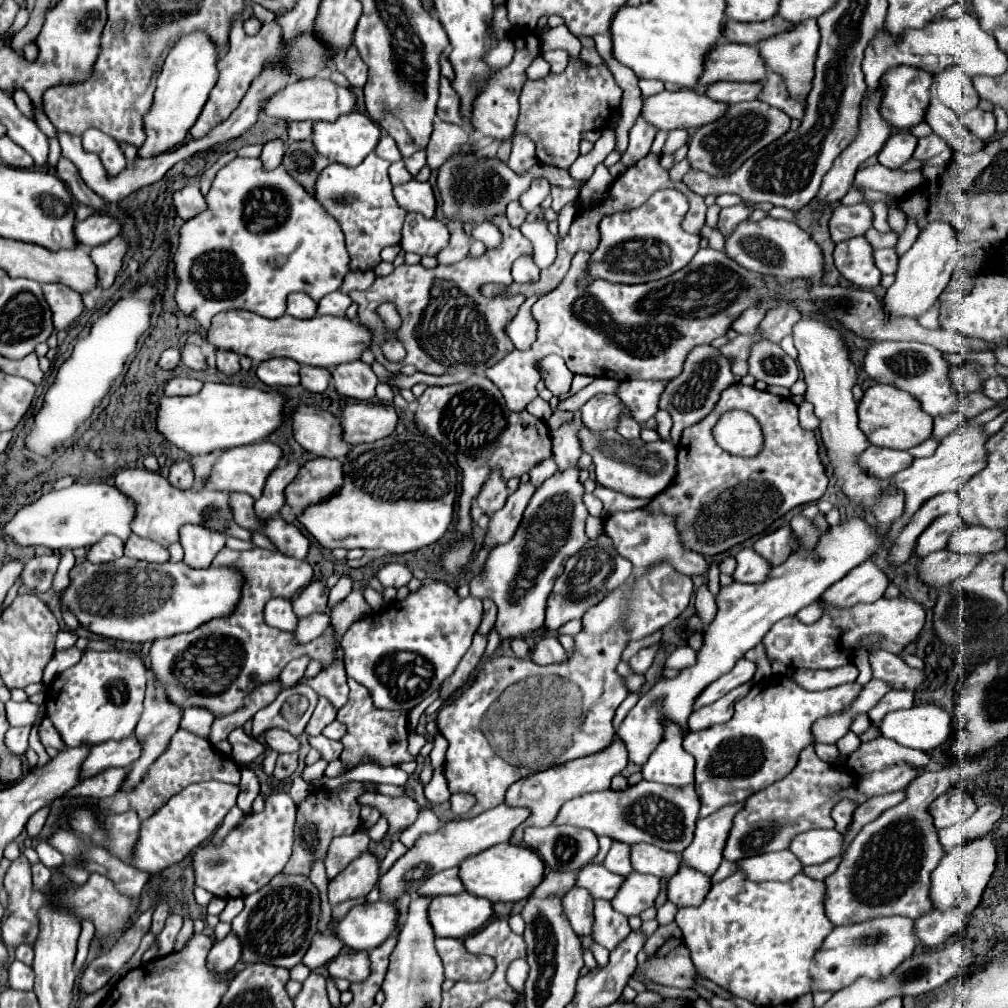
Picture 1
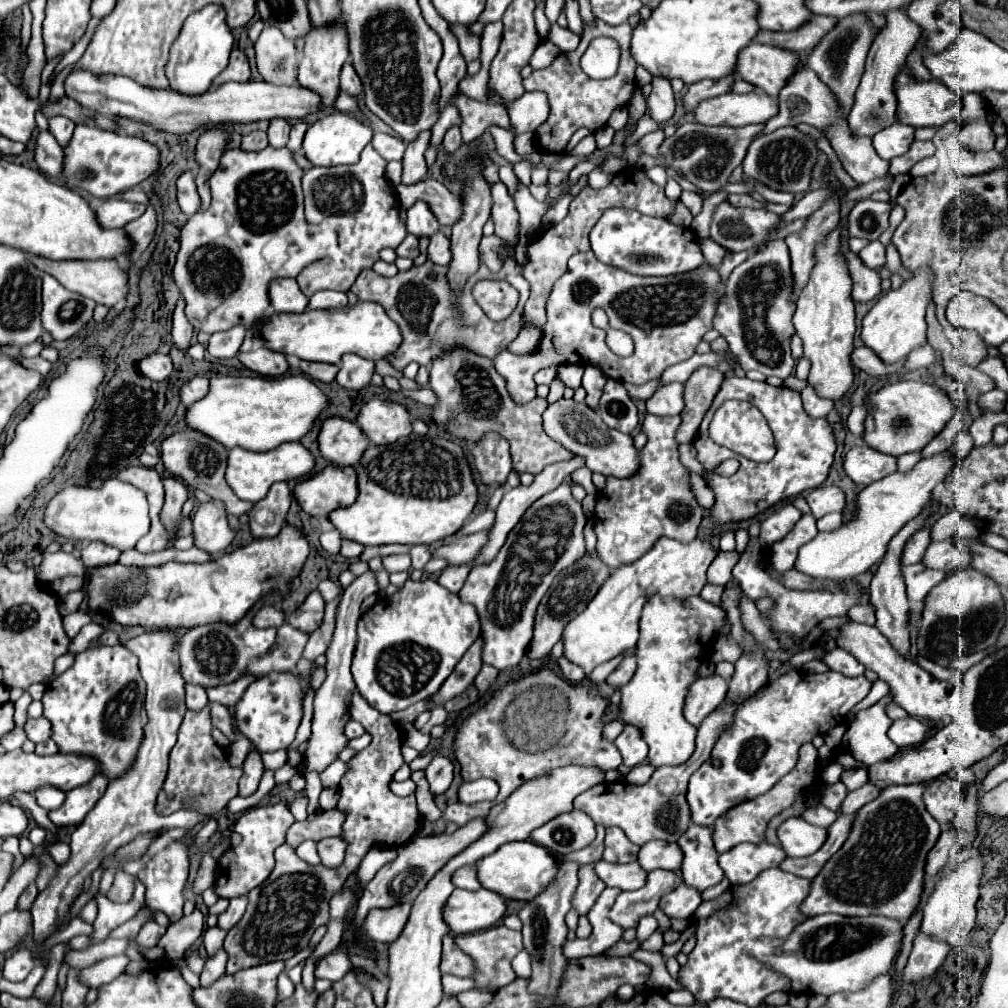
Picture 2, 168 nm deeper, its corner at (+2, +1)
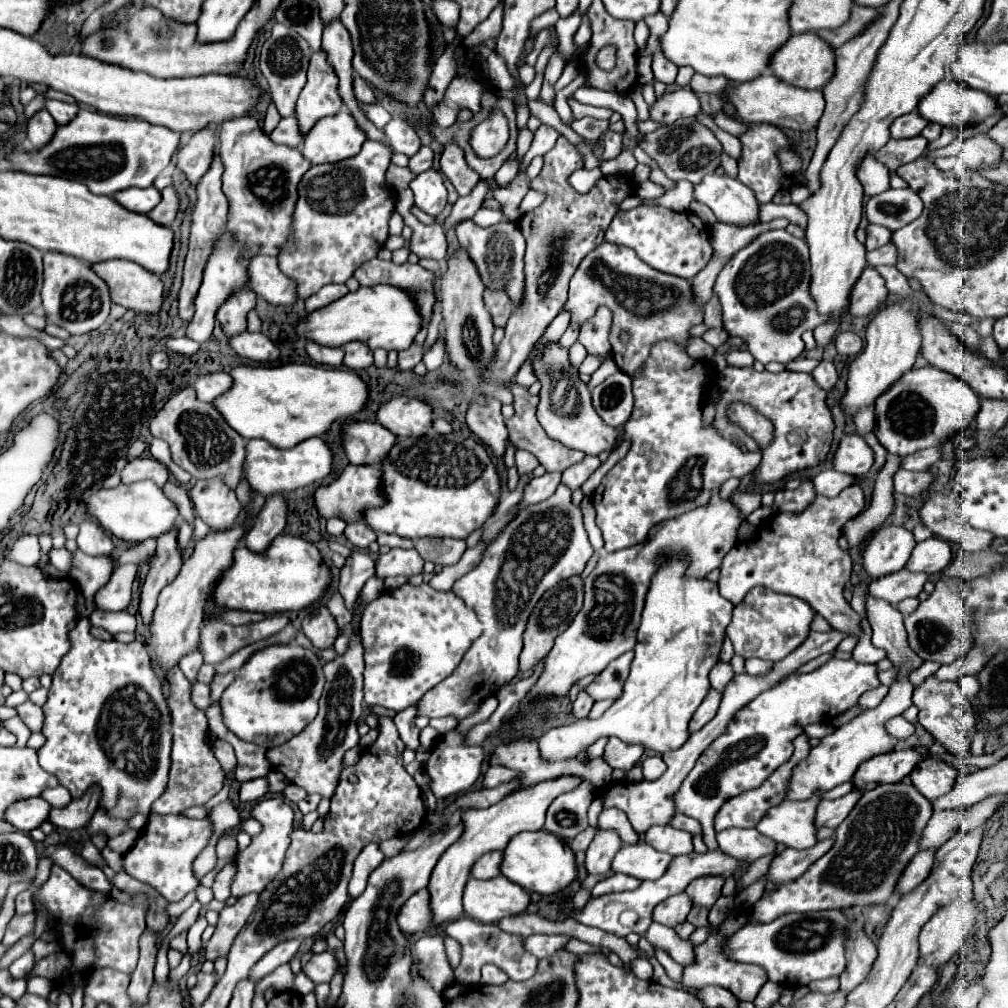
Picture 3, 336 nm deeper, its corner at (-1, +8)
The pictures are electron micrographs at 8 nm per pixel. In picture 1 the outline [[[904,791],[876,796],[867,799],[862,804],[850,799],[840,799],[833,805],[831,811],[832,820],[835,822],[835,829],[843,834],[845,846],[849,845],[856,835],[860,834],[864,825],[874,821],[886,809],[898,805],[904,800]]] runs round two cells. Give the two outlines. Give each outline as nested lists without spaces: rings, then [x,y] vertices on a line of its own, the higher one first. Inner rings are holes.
[[[895,791],[895,793],[886,794],[883,796],[876,796],[867,799],[862,804],[857,804],[856,810],[852,815],[852,821],[847,830],[843,834],[845,846],[849,845],[856,835],[860,834],[864,825],[874,821],[886,809],[898,805],[904,800],[904,791]]]
[[[847,798],[840,799],[840,801],[836,802],[836,805],[833,805],[831,817],[835,822],[835,829],[839,833],[844,834],[845,830],[848,829],[856,807],[857,801]]]

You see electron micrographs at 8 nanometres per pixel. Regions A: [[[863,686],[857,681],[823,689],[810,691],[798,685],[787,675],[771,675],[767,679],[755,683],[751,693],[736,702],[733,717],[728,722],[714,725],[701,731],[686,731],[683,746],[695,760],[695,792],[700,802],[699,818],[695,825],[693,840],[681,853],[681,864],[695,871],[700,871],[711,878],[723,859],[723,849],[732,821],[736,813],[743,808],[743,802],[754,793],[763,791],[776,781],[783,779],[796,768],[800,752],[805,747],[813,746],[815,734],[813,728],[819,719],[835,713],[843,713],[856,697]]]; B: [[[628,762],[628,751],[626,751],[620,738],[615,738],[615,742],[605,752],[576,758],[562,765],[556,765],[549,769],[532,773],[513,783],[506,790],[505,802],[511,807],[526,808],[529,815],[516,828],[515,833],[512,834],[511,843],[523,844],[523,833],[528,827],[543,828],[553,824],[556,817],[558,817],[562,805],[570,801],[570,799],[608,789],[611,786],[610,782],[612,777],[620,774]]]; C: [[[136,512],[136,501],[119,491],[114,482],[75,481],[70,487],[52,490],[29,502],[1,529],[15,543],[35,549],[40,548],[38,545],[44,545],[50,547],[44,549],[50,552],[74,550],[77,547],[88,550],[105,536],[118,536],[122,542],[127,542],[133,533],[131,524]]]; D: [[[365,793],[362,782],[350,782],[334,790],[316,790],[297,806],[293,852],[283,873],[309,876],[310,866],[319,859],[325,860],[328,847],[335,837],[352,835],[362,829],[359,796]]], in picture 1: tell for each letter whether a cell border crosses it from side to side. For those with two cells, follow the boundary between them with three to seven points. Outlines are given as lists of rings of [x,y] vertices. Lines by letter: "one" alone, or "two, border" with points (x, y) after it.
A: two, border (742, 803), (735, 802), (725, 805), (710, 815), (699, 818)
B: one
C: one
D: one

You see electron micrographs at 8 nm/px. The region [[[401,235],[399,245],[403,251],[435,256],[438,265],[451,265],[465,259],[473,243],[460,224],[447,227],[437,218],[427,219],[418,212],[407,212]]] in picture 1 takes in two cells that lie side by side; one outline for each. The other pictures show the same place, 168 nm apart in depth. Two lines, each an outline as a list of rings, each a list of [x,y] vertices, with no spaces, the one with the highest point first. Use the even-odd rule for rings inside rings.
[[[407,212],[399,245],[407,253],[436,256],[449,242],[450,232],[450,227],[437,218],[427,219],[422,213]]]
[[[460,224],[450,227],[450,238],[444,249],[436,254],[438,265],[451,265],[467,257],[473,239],[469,239],[466,232],[461,229]]]

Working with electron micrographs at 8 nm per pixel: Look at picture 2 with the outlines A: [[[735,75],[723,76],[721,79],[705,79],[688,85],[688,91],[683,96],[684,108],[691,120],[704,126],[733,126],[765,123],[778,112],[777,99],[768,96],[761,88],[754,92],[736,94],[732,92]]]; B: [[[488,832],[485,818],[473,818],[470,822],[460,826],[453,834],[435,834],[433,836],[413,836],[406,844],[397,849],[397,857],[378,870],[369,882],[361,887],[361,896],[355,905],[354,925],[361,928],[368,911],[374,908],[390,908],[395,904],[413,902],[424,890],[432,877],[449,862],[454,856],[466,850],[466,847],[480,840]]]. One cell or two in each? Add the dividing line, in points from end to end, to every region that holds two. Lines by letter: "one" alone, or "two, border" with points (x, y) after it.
A: two, border (731, 92), (703, 99), (690, 114)
B: one

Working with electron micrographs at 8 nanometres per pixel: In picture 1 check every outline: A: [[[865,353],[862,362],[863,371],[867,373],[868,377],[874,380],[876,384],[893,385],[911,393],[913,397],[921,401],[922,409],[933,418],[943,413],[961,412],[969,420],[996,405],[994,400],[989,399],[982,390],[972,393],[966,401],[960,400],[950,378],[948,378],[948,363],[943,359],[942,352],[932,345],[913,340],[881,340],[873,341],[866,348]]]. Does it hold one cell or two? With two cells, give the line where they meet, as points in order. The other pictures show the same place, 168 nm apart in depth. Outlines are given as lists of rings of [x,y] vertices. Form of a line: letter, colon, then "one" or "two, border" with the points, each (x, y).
A: one

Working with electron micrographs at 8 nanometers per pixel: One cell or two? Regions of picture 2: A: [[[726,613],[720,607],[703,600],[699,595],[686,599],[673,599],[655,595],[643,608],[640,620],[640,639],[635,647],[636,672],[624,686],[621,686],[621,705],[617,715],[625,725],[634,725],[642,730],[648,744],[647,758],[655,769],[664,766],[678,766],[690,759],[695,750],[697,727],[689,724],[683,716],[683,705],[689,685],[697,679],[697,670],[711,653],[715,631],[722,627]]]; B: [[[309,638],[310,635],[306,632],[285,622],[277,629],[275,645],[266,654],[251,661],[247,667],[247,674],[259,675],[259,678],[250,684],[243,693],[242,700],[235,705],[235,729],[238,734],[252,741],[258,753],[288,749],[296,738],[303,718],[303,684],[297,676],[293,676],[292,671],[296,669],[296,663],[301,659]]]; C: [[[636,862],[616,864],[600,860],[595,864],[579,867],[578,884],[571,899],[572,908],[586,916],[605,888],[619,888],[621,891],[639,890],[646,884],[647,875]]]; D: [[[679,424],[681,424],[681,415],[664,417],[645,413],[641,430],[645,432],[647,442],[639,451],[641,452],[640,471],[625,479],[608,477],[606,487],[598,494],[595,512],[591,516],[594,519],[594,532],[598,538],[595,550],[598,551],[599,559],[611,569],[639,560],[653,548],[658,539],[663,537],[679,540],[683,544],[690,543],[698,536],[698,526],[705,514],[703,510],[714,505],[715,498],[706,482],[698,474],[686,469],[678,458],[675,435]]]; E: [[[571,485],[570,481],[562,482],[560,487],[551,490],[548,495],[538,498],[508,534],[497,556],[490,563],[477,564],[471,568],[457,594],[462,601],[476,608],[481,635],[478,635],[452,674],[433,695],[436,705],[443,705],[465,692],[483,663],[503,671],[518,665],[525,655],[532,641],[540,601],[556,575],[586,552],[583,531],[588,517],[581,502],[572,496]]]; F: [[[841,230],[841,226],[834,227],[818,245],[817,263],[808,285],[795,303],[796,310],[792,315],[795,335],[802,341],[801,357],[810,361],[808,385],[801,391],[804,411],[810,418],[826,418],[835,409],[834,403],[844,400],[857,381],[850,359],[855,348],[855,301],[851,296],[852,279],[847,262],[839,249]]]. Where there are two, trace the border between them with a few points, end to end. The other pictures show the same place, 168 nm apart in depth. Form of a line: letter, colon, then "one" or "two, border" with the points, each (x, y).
A: one
B: two, border (291, 672), (289, 670), (269, 671), (259, 675)
C: two, border (593, 864), (593, 871), (606, 887)
D: two, border (689, 471), (687, 474), (688, 488), (693, 498), (703, 509)
E: two, border (481, 635), (483, 638), (481, 660), (483, 662)
F: two, border (809, 384), (819, 396), (829, 399), (833, 403)

